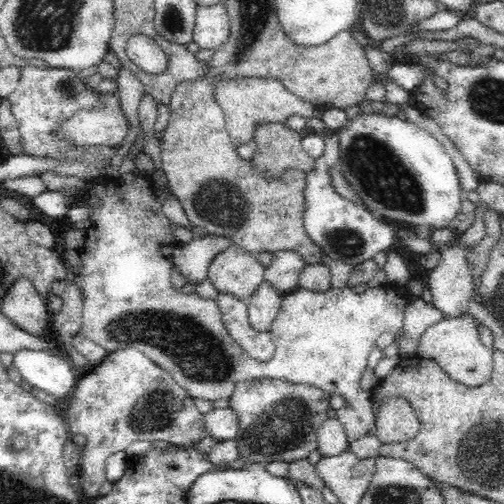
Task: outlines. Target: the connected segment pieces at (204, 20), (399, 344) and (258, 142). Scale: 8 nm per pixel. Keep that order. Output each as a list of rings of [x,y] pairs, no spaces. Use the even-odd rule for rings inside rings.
[[[224,4],[212,8],[196,10],[196,26],[192,32],[192,42],[202,50],[220,48],[230,34],[230,18]]]
[[[412,298],[412,304],[408,304],[408,308],[406,308],[402,334],[394,338],[394,344],[398,348],[396,358],[400,358],[400,362],[418,358],[422,336],[426,334],[426,330],[448,318],[450,316],[444,316],[436,306],[430,306],[424,300]]]
[[[260,122],[254,128],[254,136],[252,136],[252,144],[256,146],[256,152],[246,160],[250,164],[250,172],[254,176],[262,176],[266,180],[278,180],[280,176],[284,176],[288,170],[302,170],[302,172],[310,172],[314,170],[314,162],[316,158],[308,156],[304,152],[302,146],[302,136],[298,132],[294,132],[292,128],[286,126],[286,122]]]

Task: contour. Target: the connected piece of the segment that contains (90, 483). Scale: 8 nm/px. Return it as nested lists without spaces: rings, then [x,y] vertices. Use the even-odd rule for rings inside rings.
[[[116,350],[114,354],[106,356],[106,360],[98,364],[94,370],[78,378],[72,392],[72,400],[66,410],[66,422],[70,426],[70,434],[82,434],[86,438],[86,444],[82,448],[82,458],[80,458],[80,480],[86,496],[94,496],[94,498],[100,496],[98,494],[100,488],[108,482],[106,460],[116,452],[124,452],[130,444],[144,440],[144,442],[170,442],[178,448],[182,446],[190,448],[208,436],[206,416],[198,412],[196,402],[190,400],[186,390],[176,386],[170,374],[154,366],[150,358],[142,356],[136,350]]]

